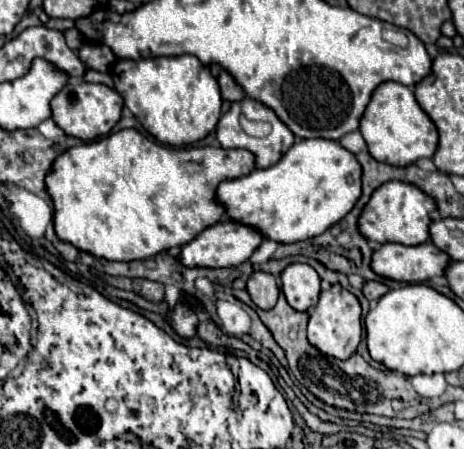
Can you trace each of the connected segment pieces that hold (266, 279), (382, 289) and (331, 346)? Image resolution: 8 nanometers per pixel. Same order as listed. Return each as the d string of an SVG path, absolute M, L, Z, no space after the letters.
M254 271L248 279L248 293L252 297L252 301L260 307L260 309L270 309L274 307L274 303L278 301L278 283L274 279L272 273L266 271Z
M366 281L364 287L362 287L362 293L364 293L364 297L366 297L368 301L380 299L386 291L388 291L388 287L386 287L384 283L380 283L380 281Z
M340 283L332 285L328 291L320 293L320 301L314 309L310 309L310 321L308 321L308 341L320 349L324 355L336 357L336 359L348 359L362 337L362 325L360 325L360 301L344 289Z

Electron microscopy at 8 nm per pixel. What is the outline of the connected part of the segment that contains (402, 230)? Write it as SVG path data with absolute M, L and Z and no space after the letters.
M394 181L384 183L374 191L370 197L370 203L364 207L362 217L358 219L360 233L372 241L372 243L400 243L400 245L422 245L430 241L430 213L436 211L436 203L430 195L426 195L422 189L412 187L412 183Z

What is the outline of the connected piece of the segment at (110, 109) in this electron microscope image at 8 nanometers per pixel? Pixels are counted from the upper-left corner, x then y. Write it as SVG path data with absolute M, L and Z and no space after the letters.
M70 81L68 85L62 87L62 91L52 99L52 119L60 129L64 129L66 135L90 141L96 137L102 137L112 131L112 127L120 121L122 115L122 97L106 87L106 85L94 85L86 81Z

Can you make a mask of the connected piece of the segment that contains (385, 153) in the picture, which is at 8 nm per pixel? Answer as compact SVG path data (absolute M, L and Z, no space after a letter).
M394 81L382 83L374 91L360 119L360 133L366 139L370 155L380 163L390 163L394 167L406 167L414 161L430 159L438 149L438 129L414 99L414 91Z

